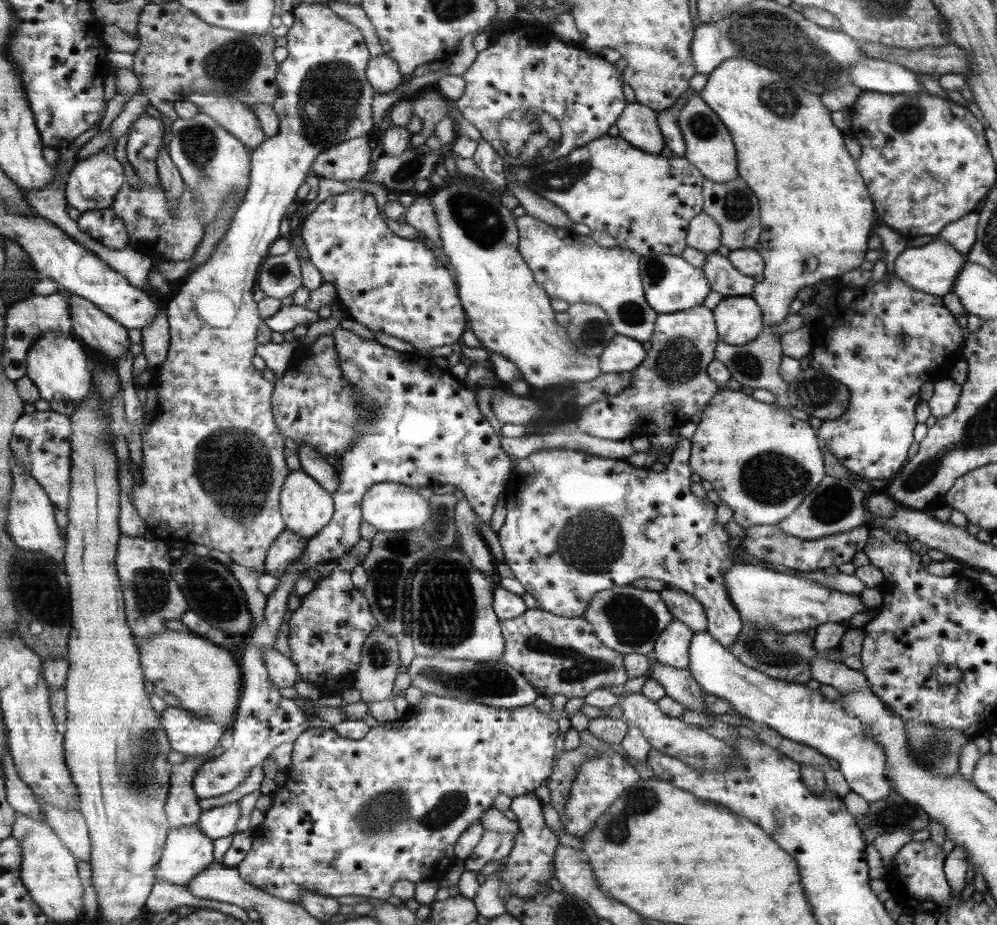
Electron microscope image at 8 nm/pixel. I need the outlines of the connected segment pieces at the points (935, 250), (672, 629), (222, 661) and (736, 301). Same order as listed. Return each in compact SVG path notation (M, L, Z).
M938 240L919 247L906 247L895 259L895 274L920 292L943 297L951 292L954 281L966 260L967 258L962 256L951 244Z
M677 618L661 632L654 647L654 660L662 665L685 670L691 665L689 646L694 632Z
M165 628L145 640L140 648L141 666L145 680L152 682L156 694L163 697L167 706L182 708L214 721L225 728L233 726L238 700L240 700L240 666L228 651L214 646L208 639Z
M752 296L725 297L713 312L720 340L732 346L752 343L766 327L762 311Z

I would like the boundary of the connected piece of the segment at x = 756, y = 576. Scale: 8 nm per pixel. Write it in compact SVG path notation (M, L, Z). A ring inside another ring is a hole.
M736 562L727 568L723 576L725 589L745 626L747 622L752 628L773 628L779 634L805 632L817 628L825 622L846 624L858 612L877 611L866 608L862 604L860 594L842 593L835 589L827 589L814 581L788 575L780 571L763 568L760 565Z

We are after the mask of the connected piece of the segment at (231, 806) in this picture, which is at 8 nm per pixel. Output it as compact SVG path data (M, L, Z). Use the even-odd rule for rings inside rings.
M239 800L202 811L197 825L206 836L215 841L222 837L235 837L238 820L240 820Z

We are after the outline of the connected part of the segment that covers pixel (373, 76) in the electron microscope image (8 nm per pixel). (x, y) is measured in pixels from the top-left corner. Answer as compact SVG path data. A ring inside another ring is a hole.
M383 53L380 56L371 56L365 75L369 83L378 92L392 92L408 78L402 74L394 57Z

